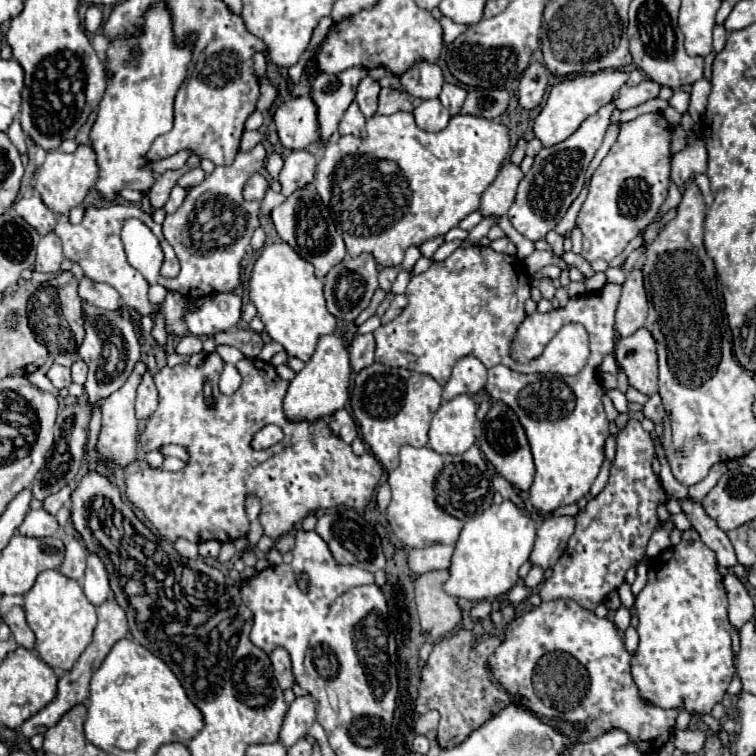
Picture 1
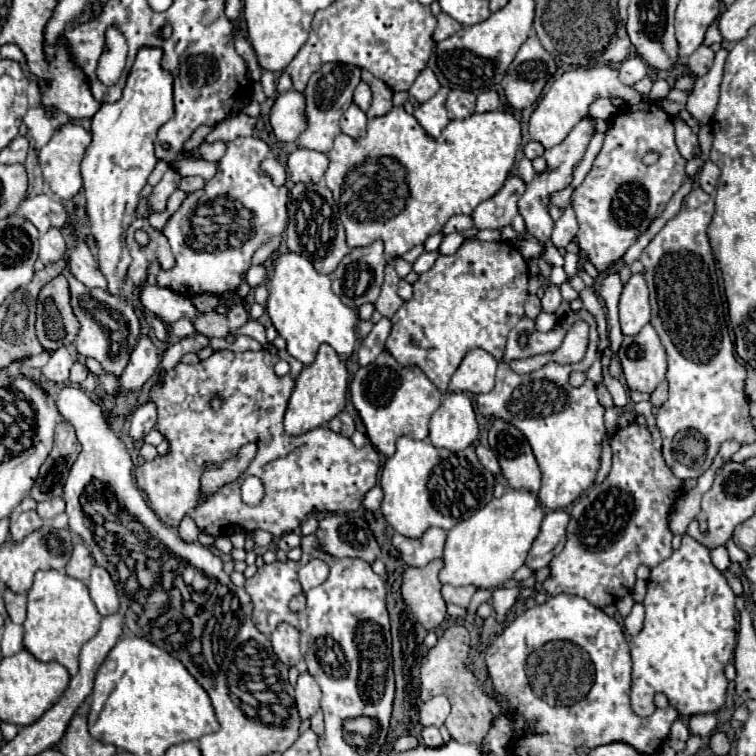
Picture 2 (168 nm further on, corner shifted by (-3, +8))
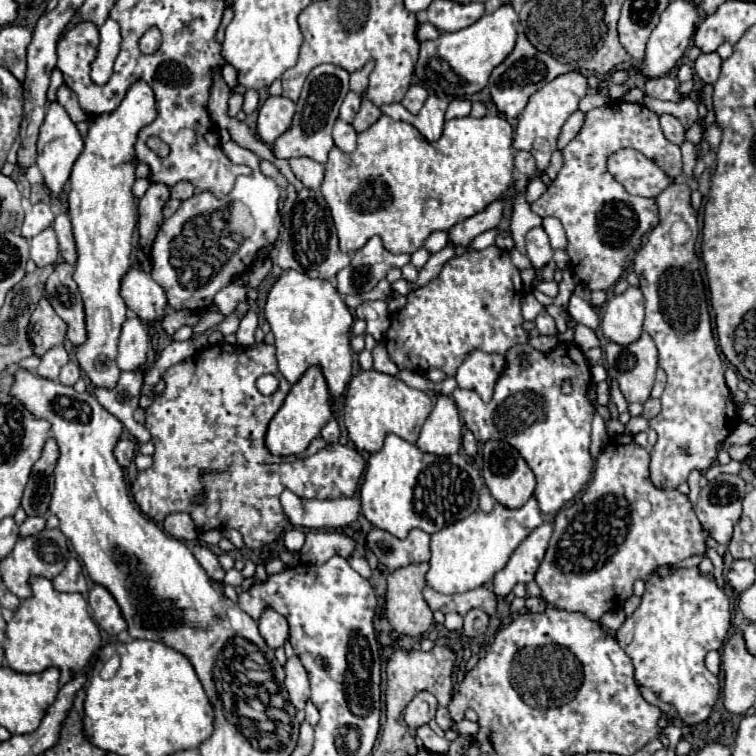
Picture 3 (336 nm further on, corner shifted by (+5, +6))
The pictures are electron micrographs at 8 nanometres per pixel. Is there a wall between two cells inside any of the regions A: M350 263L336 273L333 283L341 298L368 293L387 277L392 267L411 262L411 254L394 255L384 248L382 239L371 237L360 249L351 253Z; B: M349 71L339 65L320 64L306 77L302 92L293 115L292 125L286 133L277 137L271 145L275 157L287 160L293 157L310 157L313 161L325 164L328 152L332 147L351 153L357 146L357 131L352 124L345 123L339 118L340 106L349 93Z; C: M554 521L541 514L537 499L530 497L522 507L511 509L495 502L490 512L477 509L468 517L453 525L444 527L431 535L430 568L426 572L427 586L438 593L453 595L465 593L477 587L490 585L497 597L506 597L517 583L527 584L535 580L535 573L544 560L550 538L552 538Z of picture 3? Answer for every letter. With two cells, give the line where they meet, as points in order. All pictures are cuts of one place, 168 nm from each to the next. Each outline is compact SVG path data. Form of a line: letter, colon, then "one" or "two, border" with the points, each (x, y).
A: one
B: two, border (339, 118), (332, 125), (331, 131), (335, 145)
C: two, border (546, 519), (519, 543), (503, 567), (493, 577), (491, 583)

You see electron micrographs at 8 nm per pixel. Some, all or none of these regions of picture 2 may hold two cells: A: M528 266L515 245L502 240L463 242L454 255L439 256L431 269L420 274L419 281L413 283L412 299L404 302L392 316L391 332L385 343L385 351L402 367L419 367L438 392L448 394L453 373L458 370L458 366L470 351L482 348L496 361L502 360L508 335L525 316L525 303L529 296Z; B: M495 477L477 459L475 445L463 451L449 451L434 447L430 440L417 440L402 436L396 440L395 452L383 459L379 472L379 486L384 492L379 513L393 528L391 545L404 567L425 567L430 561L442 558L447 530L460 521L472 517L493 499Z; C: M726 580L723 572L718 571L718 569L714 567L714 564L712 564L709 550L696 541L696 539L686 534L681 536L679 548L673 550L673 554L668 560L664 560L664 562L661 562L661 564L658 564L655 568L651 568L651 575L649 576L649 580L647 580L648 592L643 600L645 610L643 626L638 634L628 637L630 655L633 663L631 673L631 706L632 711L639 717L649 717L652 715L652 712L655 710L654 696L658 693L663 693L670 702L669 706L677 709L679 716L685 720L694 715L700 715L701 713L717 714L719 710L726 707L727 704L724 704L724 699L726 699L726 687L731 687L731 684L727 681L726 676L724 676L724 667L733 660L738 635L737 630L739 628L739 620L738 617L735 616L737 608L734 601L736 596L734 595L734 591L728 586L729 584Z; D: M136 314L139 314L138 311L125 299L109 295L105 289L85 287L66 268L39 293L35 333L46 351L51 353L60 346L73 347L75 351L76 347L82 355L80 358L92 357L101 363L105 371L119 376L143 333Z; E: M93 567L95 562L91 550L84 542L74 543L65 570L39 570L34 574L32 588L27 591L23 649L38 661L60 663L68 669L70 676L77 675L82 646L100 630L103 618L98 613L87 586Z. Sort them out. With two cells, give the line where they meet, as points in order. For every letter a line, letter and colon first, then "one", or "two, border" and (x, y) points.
A: one
B: two, border (445, 531), (437, 526), (431, 526), (418, 537), (409, 537), (397, 531), (393, 532)
C: one
D: two, border (63, 274), (67, 280), (71, 311), (80, 326), (71, 344), (72, 346)
E: two, border (64, 570), (68, 575), (87, 583)

